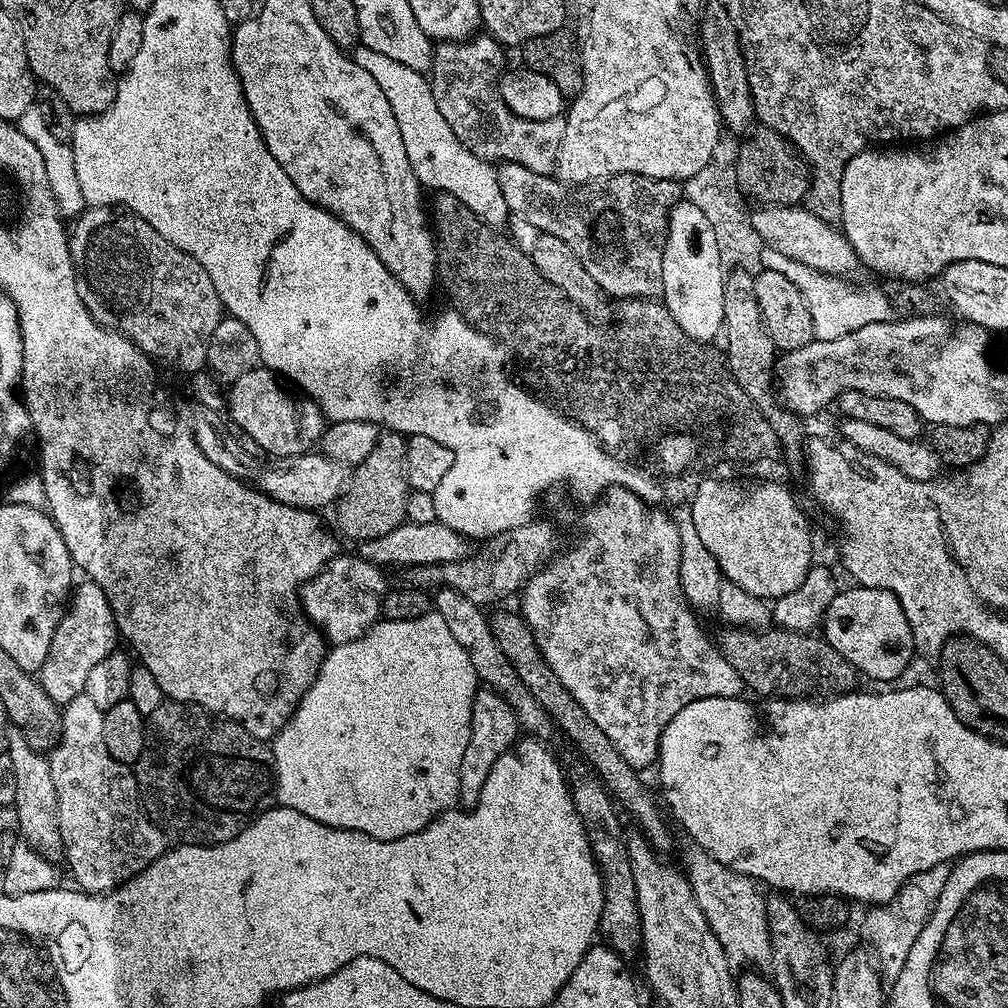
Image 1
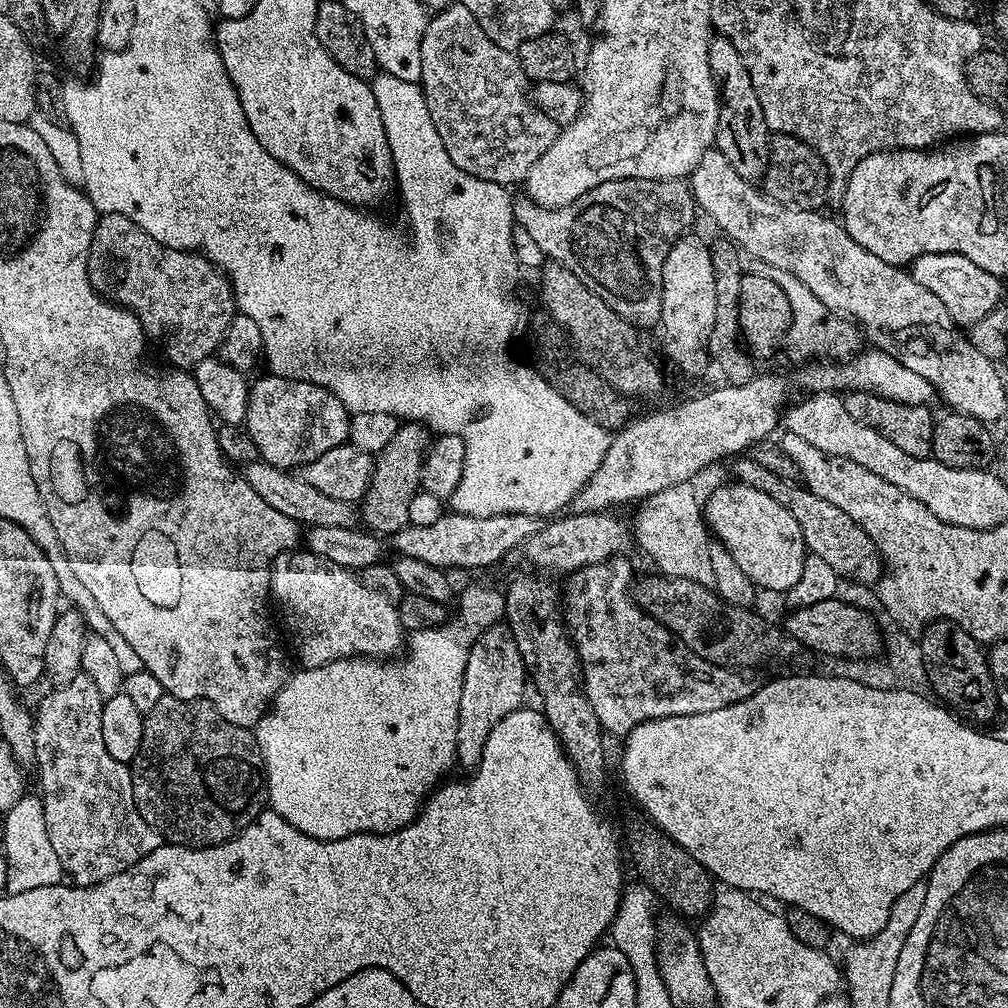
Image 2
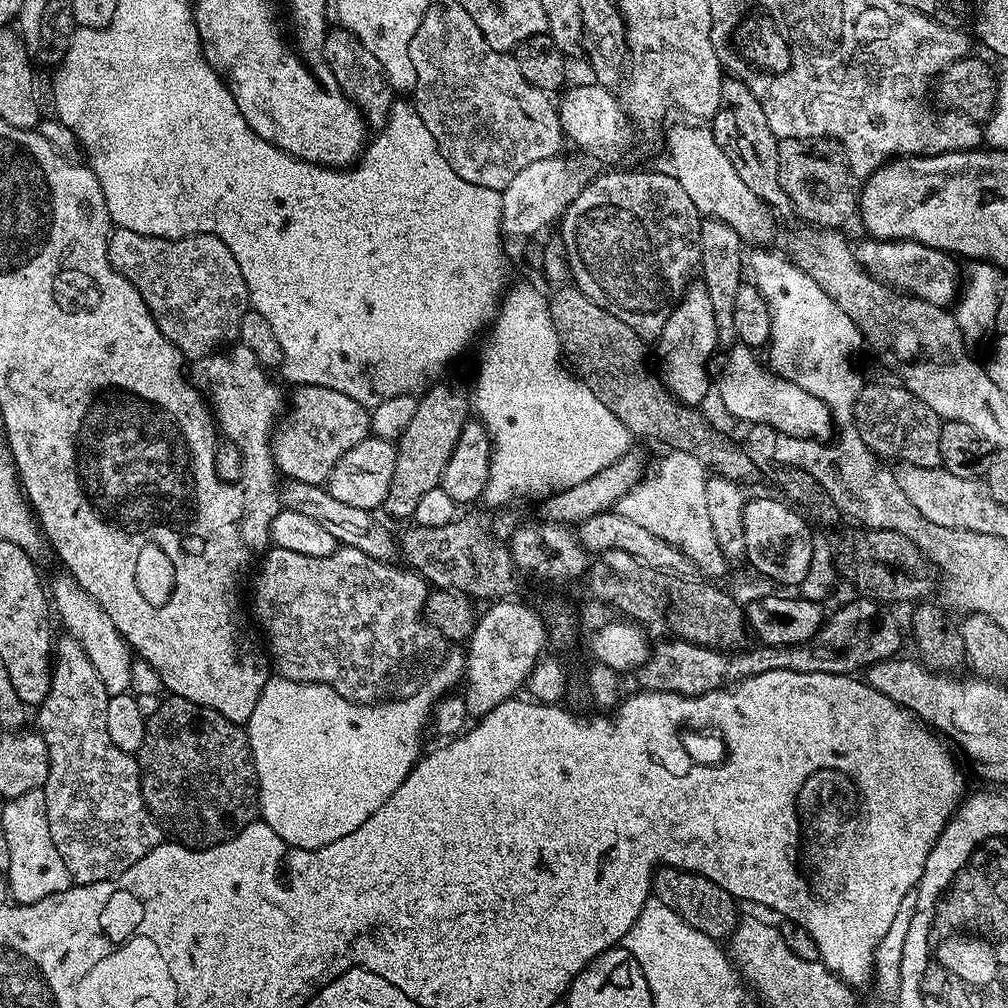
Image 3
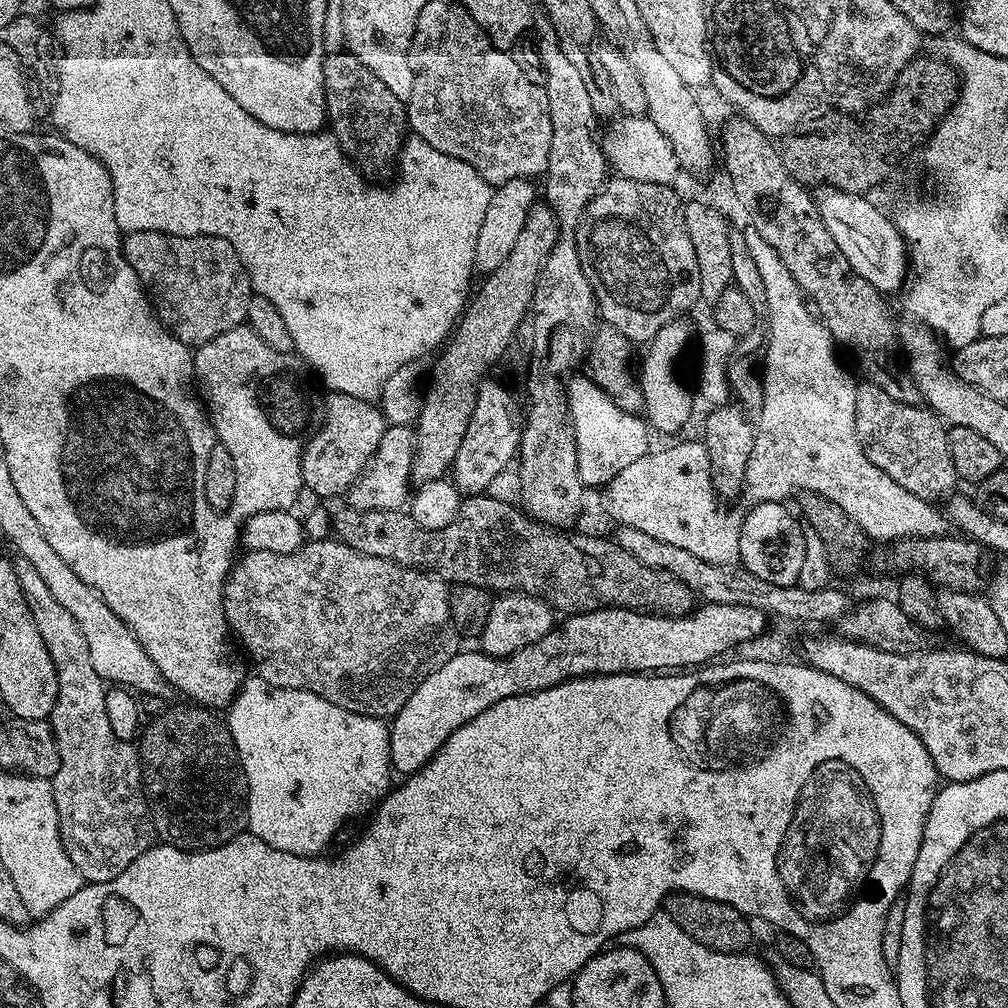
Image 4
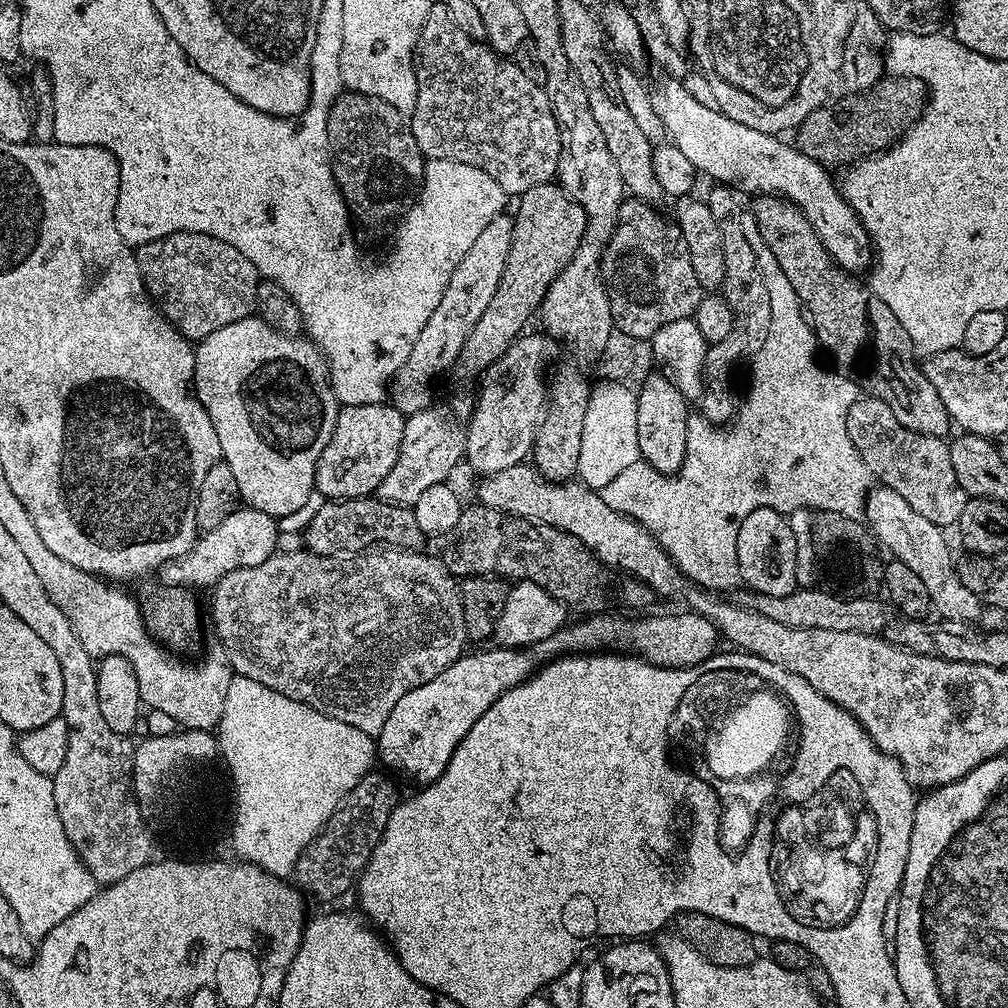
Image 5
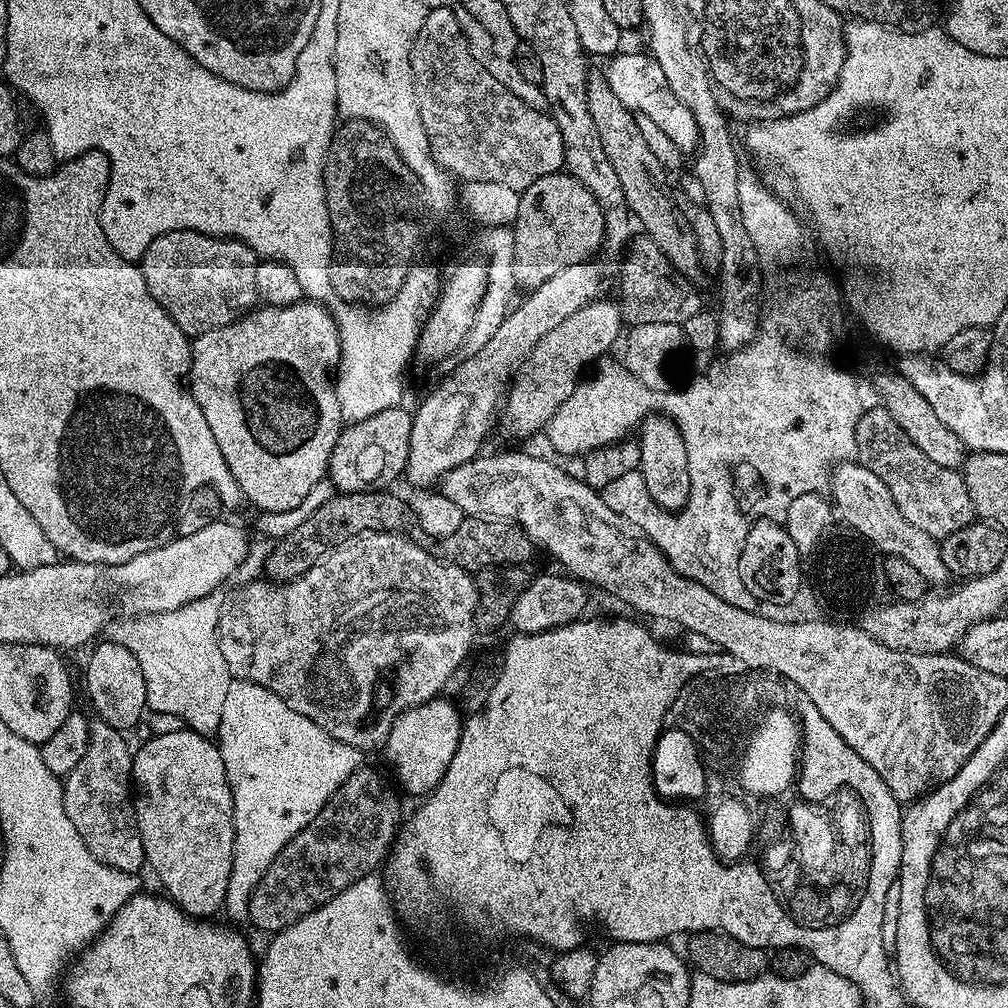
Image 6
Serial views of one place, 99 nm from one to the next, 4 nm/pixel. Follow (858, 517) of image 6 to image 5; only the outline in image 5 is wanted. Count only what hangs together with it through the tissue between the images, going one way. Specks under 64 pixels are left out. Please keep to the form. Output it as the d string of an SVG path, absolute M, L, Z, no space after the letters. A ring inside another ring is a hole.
M883 486L873 487L868 493L866 524L875 539L884 548L886 546L892 551L891 555L895 559L906 562L906 566L910 566L910 570L914 570L914 574L922 578L927 592L930 593L930 602L937 617L946 620L979 621L982 611L980 599L970 594L966 586L962 586L957 561L952 561L948 540L940 533L943 532L941 525L922 518L922 514L918 514L914 506L910 506L910 502L902 498L902 494Z

